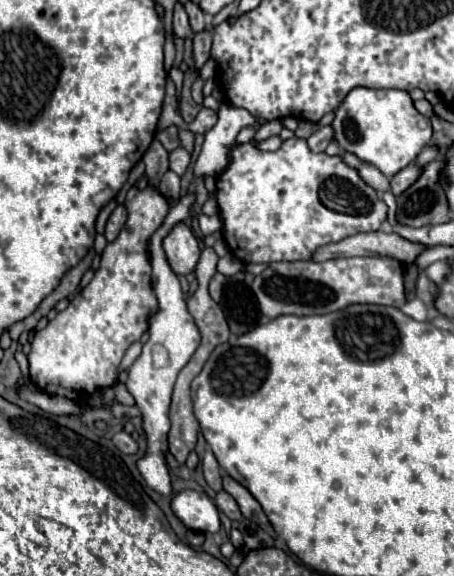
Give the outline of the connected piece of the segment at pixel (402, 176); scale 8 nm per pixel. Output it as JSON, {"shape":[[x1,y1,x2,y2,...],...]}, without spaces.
{"shape":[[418,165,404,167,398,175,394,175,394,177,390,179,390,183,392,183,392,193,394,193,394,195,404,193,404,191,420,177,420,173,422,173,422,167,418,167]]}

